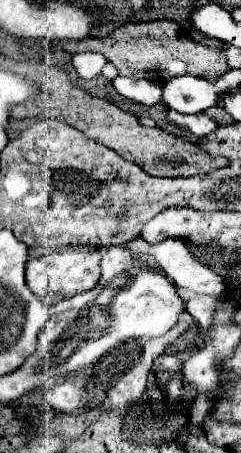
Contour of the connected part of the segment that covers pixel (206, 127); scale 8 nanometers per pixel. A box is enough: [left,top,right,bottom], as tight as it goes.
[166,105,220,137]

